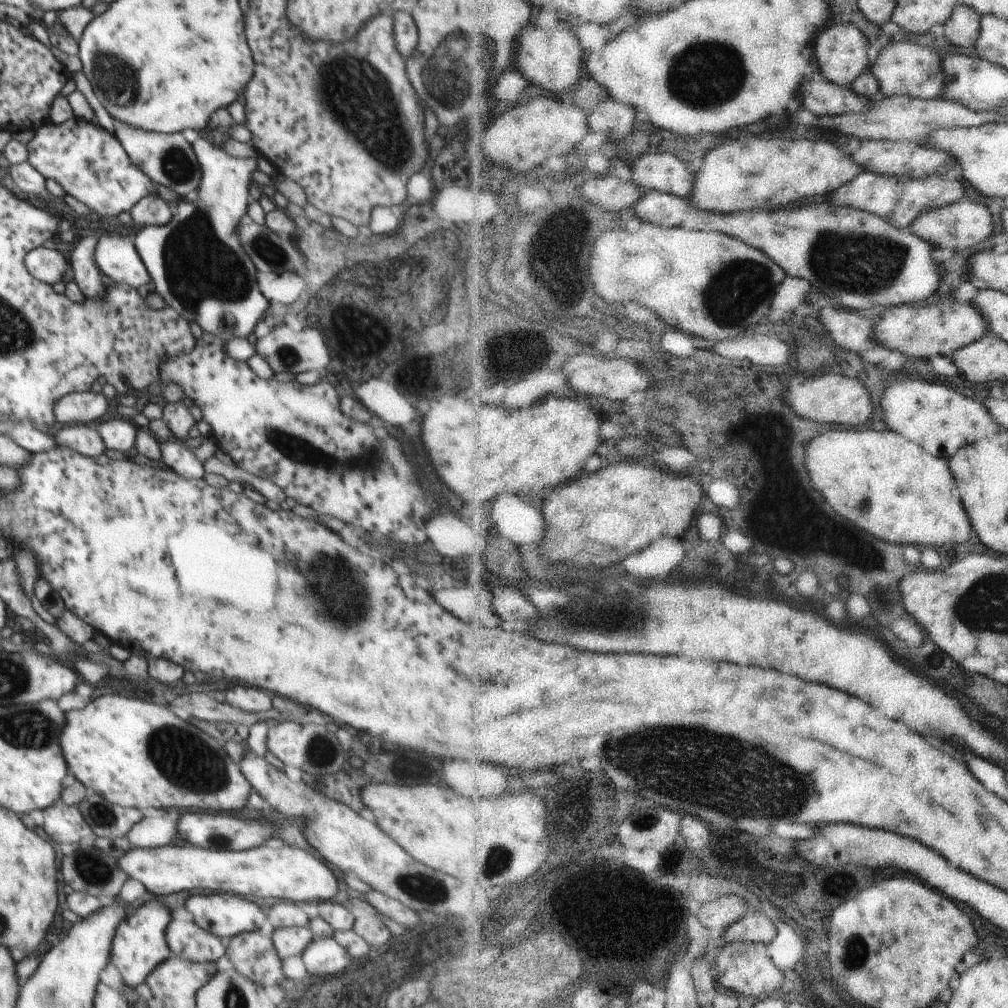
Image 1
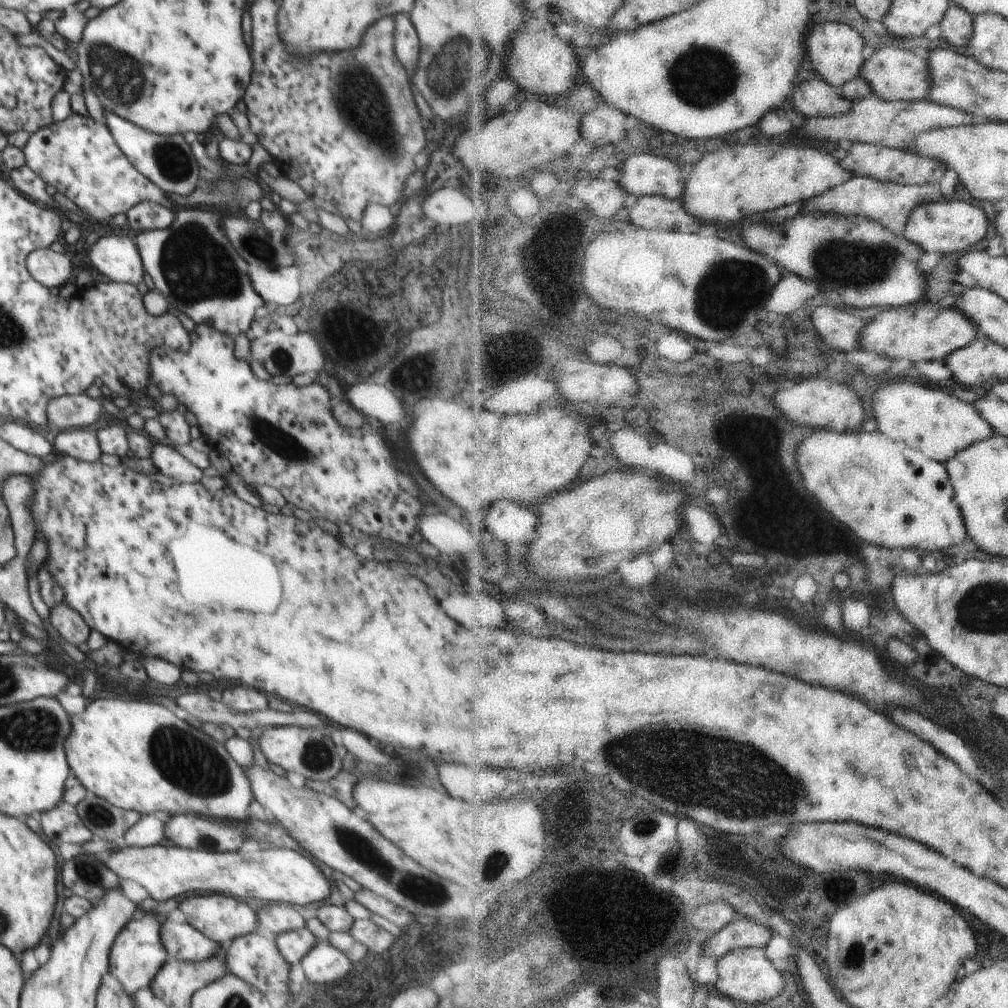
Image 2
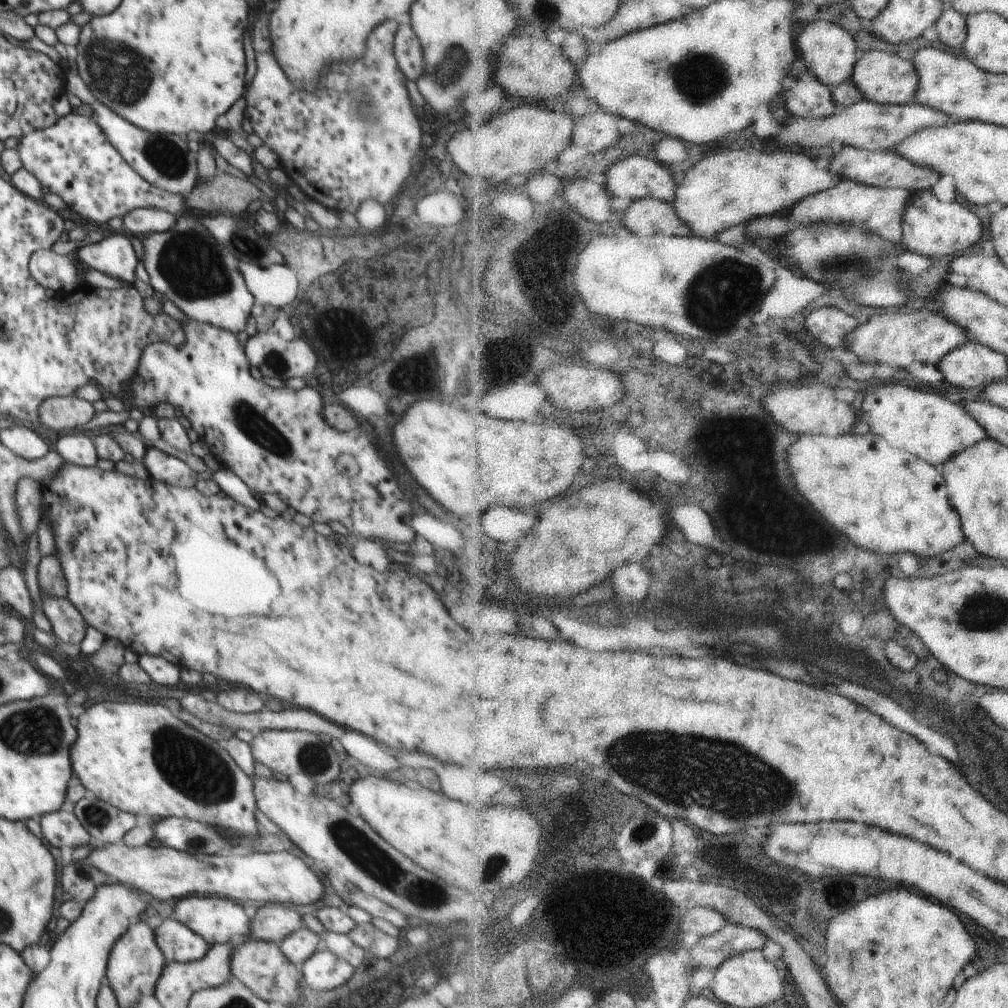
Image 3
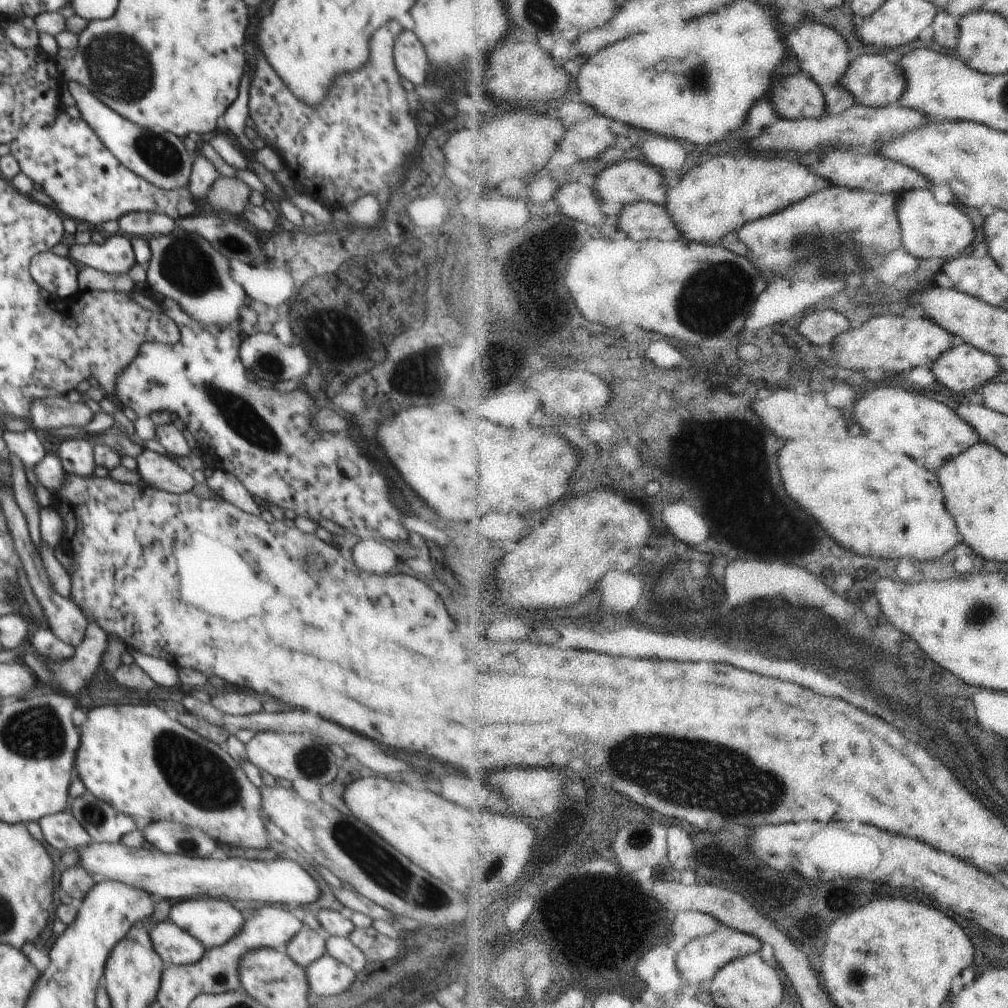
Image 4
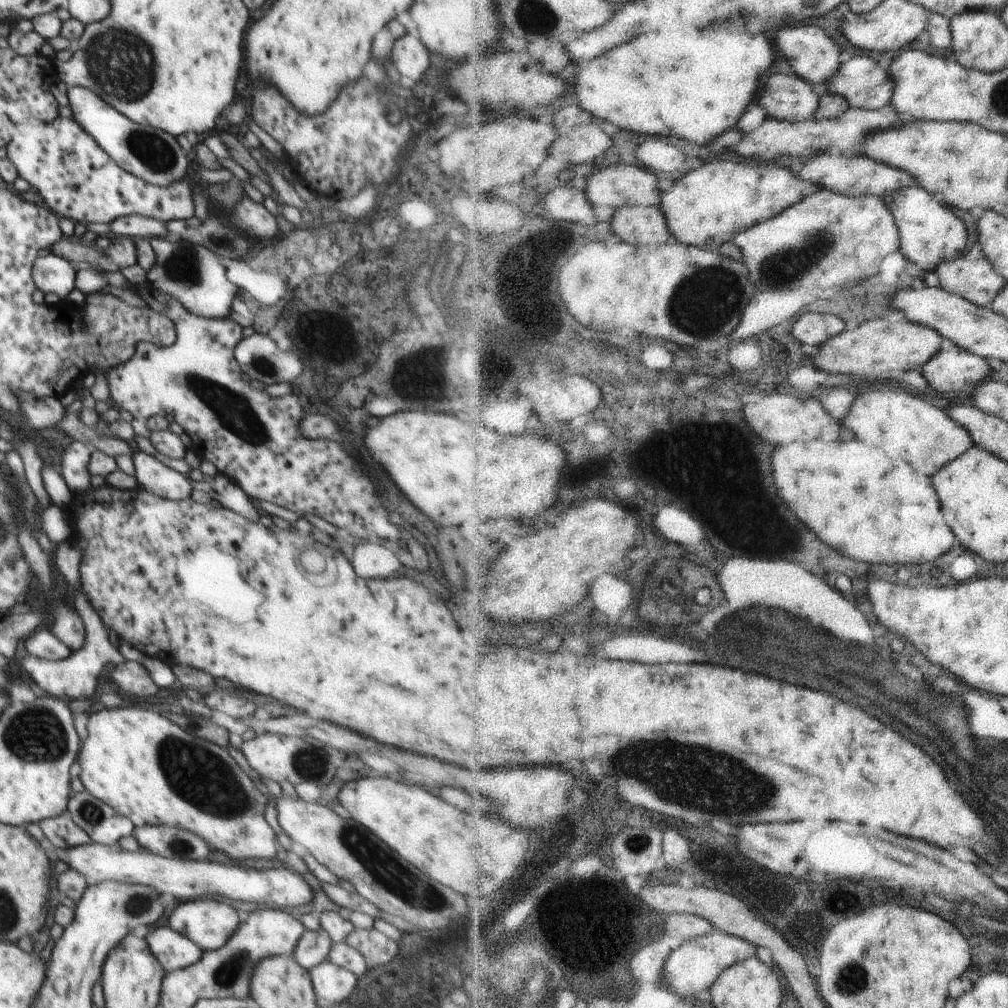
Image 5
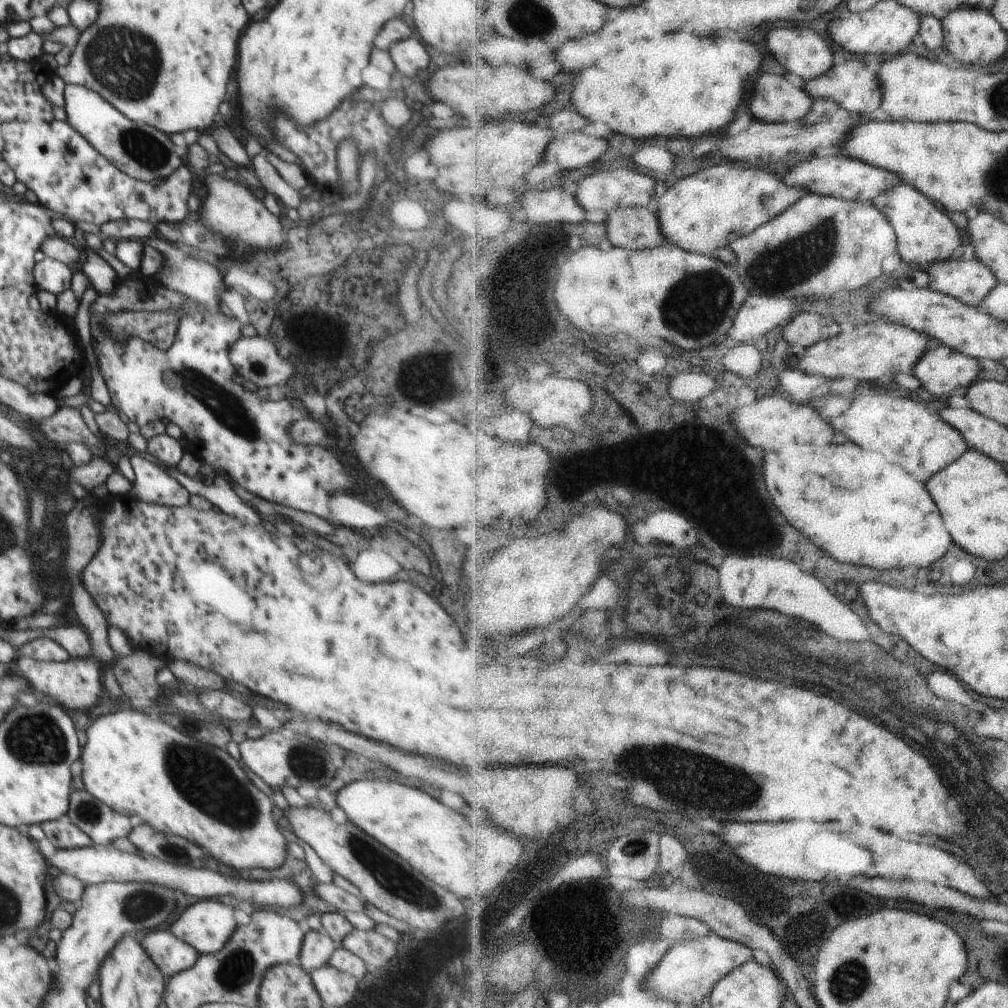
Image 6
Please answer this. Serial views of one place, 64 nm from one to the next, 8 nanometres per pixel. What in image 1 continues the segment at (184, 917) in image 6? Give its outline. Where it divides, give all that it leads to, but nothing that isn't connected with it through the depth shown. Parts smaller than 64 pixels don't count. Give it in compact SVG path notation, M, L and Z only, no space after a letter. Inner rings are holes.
M232 893L195 894L186 899L184 908L192 915L192 920L204 930L227 941L243 933L258 932L267 920L265 909Z

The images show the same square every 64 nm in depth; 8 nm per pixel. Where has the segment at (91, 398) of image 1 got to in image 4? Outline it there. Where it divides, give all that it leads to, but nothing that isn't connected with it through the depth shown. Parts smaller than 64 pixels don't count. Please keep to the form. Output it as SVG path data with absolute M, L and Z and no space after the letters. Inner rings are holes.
M58 395L56 398L31 400L28 422L32 421L32 429L47 431L63 426L83 428L93 418L94 413L84 401L72 403Z

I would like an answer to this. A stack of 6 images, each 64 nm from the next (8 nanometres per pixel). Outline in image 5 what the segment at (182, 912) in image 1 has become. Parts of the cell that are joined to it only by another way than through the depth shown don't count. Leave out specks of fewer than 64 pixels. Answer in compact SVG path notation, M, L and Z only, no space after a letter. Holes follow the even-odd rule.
M169 926L150 929L145 941L164 973L192 966L203 953L186 935L173 931Z

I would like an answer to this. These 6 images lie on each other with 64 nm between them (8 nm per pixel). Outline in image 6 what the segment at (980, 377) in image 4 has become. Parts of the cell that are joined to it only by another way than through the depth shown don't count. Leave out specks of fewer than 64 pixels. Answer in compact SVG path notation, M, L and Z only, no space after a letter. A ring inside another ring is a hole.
M943 346L926 350L912 374L930 394L946 396L954 388L964 388L964 384L967 388L979 370L978 359Z

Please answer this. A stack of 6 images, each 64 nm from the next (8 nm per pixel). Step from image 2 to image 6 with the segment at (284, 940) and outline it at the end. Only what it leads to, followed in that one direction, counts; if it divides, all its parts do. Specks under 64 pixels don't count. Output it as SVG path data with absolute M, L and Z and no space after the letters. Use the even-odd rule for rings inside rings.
M312 930L303 938L300 962L302 968L311 974L316 969L323 967L329 961L338 945L326 932Z

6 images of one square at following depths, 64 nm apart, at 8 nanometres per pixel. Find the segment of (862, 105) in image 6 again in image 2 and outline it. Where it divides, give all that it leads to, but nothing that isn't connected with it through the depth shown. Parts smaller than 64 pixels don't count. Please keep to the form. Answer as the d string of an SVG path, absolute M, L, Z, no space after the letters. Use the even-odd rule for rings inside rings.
M884 47L879 51L869 52L862 73L874 90L874 95L885 101L921 101L933 85L930 78L927 59L916 52Z

